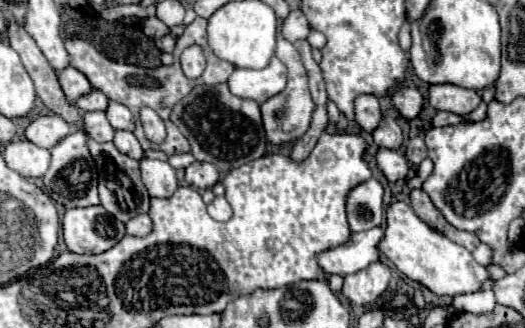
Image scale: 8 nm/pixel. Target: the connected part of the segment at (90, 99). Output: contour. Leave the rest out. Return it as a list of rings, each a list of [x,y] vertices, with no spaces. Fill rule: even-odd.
[[[91,89],[87,95],[79,97],[75,105],[77,105],[81,111],[105,111],[107,101],[109,101],[109,99],[107,99],[99,89]]]

